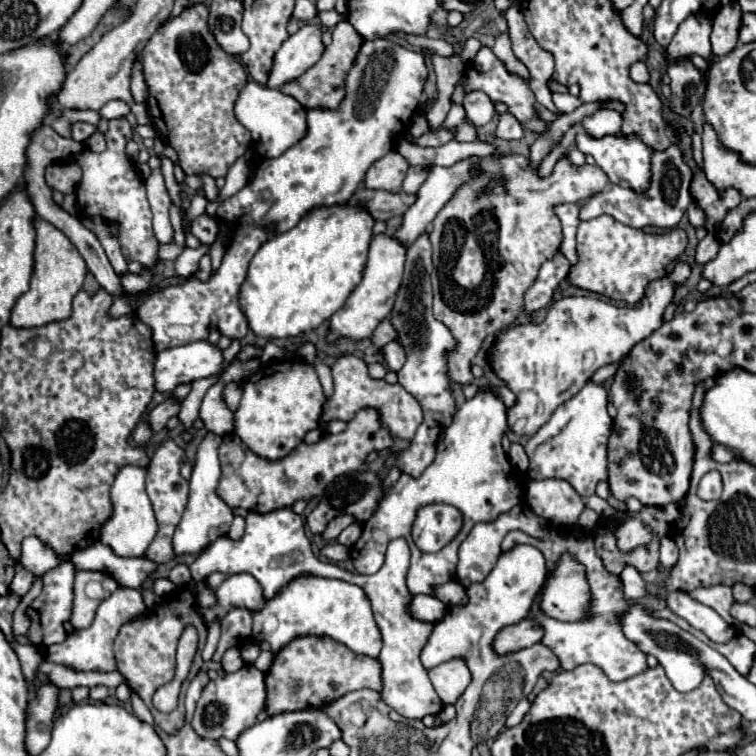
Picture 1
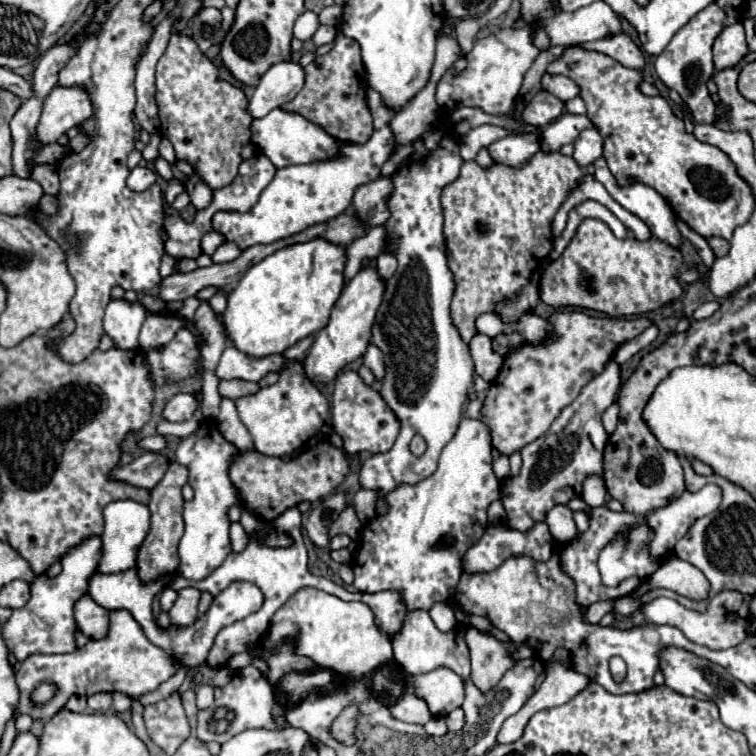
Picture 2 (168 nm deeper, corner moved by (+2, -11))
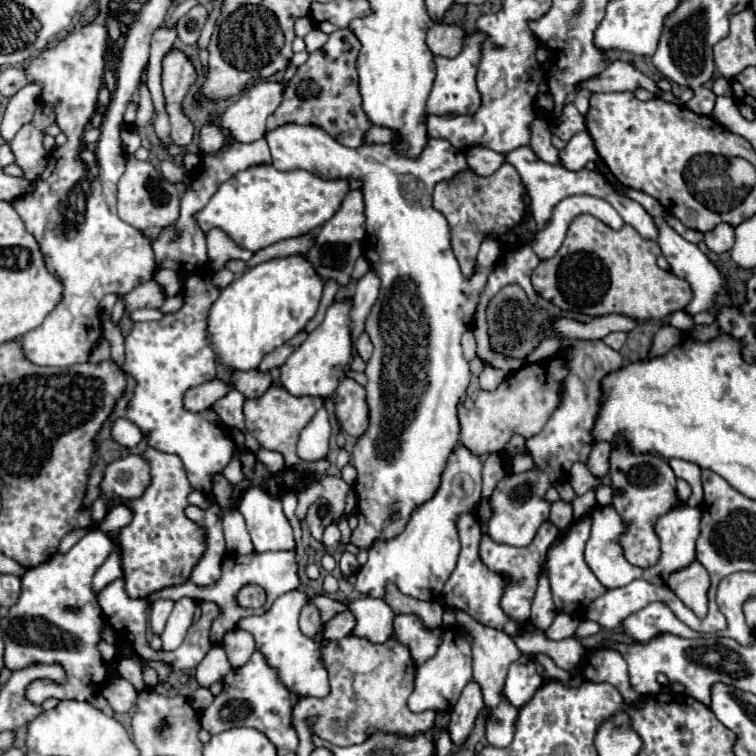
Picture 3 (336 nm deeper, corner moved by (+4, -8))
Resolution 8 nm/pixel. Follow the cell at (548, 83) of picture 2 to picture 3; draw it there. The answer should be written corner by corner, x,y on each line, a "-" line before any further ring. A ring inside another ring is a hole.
613,61
603,73
599,73
597,77
591,77
589,81
581,81
579,85
581,89
589,89
591,93
607,93
607,91
635,91
637,87
645,87
647,91
651,91
655,97
661,97
665,101
673,101
679,103
679,99
675,99
669,91
659,91
655,87
655,81
645,77
641,71
637,71
635,67
631,67
629,63
623,61

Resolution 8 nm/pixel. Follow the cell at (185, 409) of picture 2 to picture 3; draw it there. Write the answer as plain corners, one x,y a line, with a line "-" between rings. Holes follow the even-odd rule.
213,379
213,381
207,381
205,385
197,385
197,387
191,387
185,397
183,397
183,405
185,409
189,411
205,411
209,409
217,399
221,399
225,393
229,391
229,387
219,381
219,379

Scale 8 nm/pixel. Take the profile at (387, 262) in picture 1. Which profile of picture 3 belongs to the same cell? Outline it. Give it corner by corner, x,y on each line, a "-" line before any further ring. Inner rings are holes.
349,297
335,301
323,319
323,323
291,353
281,367
279,383
291,395
317,395
329,397
335,393
339,379
353,359
353,339
349,337

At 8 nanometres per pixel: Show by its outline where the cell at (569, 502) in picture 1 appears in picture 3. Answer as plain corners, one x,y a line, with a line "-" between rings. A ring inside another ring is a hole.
563,501
551,503
549,521
553,521
553,525
557,525
557,529
567,529
573,523
573,509
571,509
571,505
567,505

